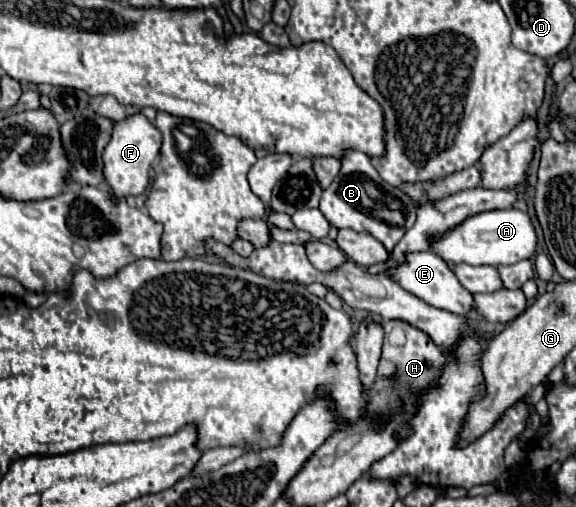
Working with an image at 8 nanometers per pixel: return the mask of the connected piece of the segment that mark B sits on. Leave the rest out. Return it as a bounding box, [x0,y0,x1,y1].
[320,151,416,253]

